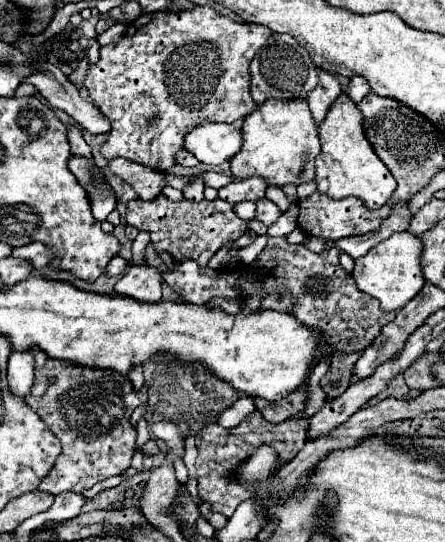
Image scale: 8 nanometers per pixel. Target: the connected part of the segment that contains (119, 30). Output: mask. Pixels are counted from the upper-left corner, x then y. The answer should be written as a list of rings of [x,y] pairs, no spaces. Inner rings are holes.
[[[121,22],[113,24],[109,30],[105,30],[103,34],[99,34],[99,36],[97,36],[99,46],[109,46],[109,44],[115,44],[115,42],[117,42],[117,40],[125,34],[125,30],[127,30],[127,24],[121,24]]]

